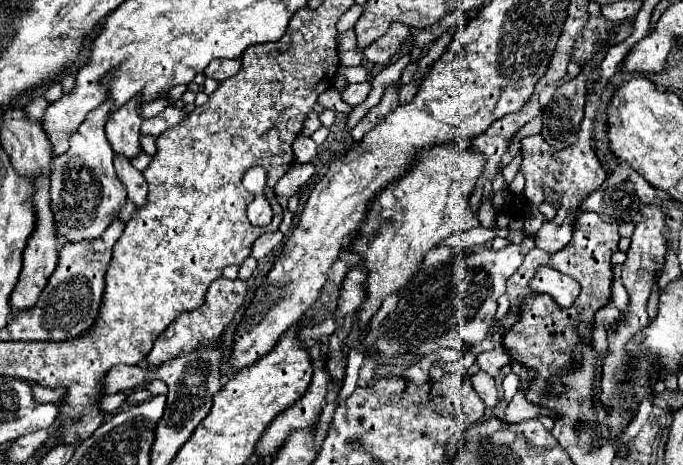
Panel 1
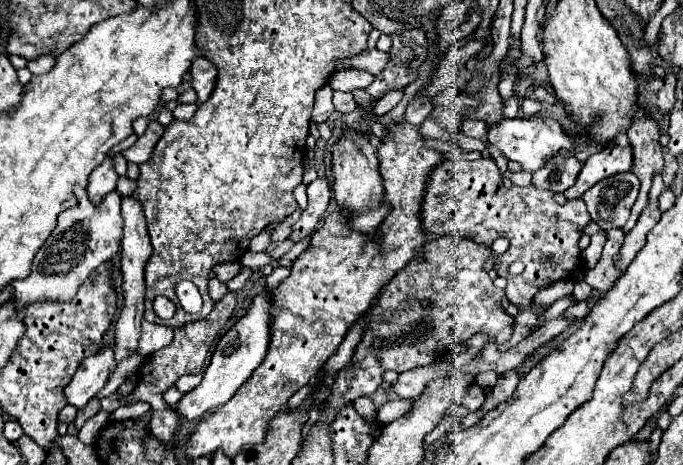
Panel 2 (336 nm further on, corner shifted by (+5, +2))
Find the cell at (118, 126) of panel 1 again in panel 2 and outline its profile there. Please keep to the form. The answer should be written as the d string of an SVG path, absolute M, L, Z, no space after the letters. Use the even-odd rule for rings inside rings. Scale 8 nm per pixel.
M106 157L106 161L90 173L90 183L88 183L90 201L94 201L94 205L98 205L98 201L102 201L102 197L106 193L116 189L116 181L118 181L118 173L114 171L112 157Z

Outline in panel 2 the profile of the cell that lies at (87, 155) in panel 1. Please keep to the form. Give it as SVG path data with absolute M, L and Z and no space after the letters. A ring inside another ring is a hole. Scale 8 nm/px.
M74 187L78 205L66 209L58 215L58 225L48 237L46 245L38 249L30 277L10 283L14 289L16 309L24 309L38 301L70 301L86 277L104 261L120 249L122 239L122 217L120 217L120 195L116 191L108 193L100 205L88 201L86 189Z

